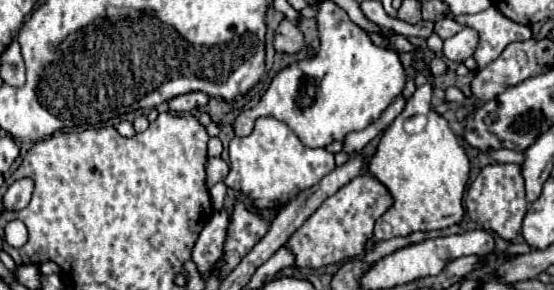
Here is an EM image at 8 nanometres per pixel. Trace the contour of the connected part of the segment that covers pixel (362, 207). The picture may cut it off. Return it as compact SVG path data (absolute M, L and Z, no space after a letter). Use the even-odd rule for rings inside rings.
M365 173L343 185L333 197L329 197L287 241L289 249L297 257L297 267L323 267L331 263L341 263L345 259L365 253L367 243L373 239L373 223L381 217L393 199L387 187L373 175Z

